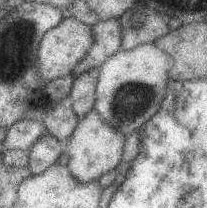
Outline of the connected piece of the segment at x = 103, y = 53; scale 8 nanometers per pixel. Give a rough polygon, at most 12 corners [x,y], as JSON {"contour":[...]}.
{"contour":[[119,18],[97,21],[94,45],[73,75],[101,68],[122,47]]}

